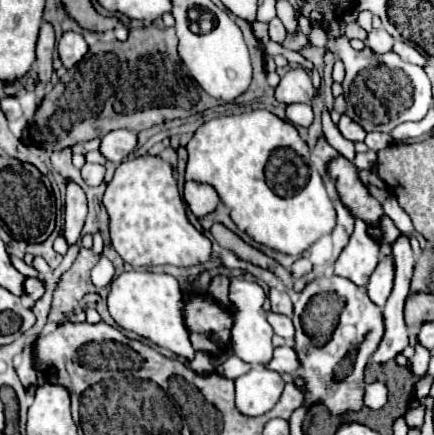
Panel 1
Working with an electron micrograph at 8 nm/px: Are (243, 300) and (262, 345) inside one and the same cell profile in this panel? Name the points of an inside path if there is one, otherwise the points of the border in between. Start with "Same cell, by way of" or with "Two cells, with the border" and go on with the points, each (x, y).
Same cell, by way of (248, 323)

